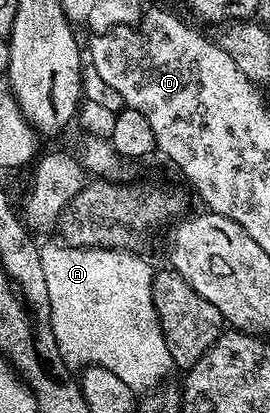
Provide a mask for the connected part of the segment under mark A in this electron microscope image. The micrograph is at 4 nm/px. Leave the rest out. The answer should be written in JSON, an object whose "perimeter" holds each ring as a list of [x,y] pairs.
{"perimeter":[[[58,243],[59,245],[43,245],[39,250],[41,255],[41,271],[45,271],[45,287],[49,287],[49,307],[51,308],[51,326],[53,327],[53,335],[57,339],[57,347],[61,351],[63,360],[68,366],[86,367],[89,365],[100,365],[109,371],[113,371],[113,375],[117,375],[117,379],[121,379],[126,383],[132,391],[150,391],[160,388],[164,384],[163,381],[170,373],[173,373],[175,364],[169,355],[169,347],[165,343],[165,335],[161,331],[161,323],[157,311],[153,307],[153,279],[156,270],[151,269],[151,265],[145,258],[139,257],[138,252],[128,251],[126,249],[82,249],[76,245],[66,243]]]}

